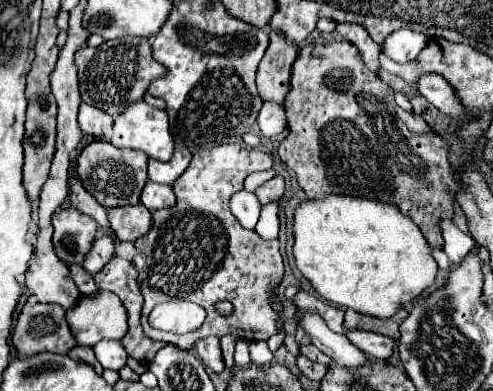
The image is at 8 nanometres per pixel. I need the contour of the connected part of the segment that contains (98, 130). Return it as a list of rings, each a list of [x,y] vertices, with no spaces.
[[[80,104],[78,124],[84,134],[90,134],[94,138],[102,138],[104,130],[112,124],[112,116],[108,116],[106,112],[102,112],[90,104]]]

